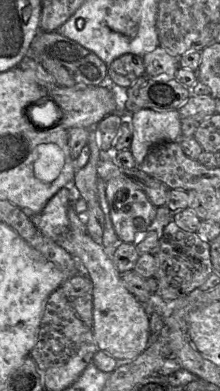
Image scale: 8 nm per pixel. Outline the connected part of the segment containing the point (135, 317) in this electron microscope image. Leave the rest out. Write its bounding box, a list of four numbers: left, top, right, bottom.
[54,232,149,364]

